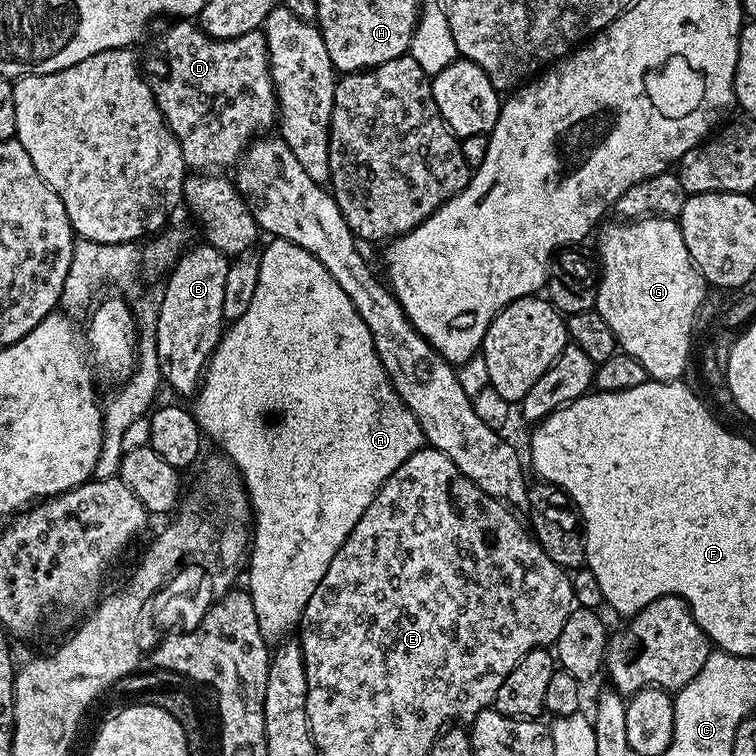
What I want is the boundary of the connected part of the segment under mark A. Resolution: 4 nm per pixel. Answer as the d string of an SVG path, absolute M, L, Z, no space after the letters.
M272 238L267 242L269 244L265 246L264 253L260 252L258 256L260 269L254 298L251 299L246 312L225 327L218 346L208 359L202 383L194 396L194 415L201 433L224 447L223 455L235 465L242 487L247 493L251 515L254 517L254 535L250 540L250 555L246 560L246 591L254 602L254 615L258 618L258 630L262 638L269 642L280 642L291 637L299 629L306 602L310 602L314 590L318 590L318 582L322 582L326 570L330 570L330 562L334 562L334 554L338 554L350 530L358 526L358 518L366 514L366 506L374 502L378 490L388 481L390 474L394 474L394 470L398 470L398 466L402 466L402 462L406 462L410 454L425 447L426 441L422 434L422 426L418 426L418 418L414 418L414 414L392 389L386 370L374 350L374 338L370 330L366 330L366 322L362 322L358 310L354 310L354 302L346 298L346 290L342 290L342 286L334 282L330 270L326 270L326 266L322 266L322 262L318 262L318 258L314 258L312 252L302 250L302 246L289 240Z

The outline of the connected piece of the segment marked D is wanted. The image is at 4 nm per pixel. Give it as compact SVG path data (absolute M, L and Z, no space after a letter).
M180 18L172 24L164 32L164 56L168 59L168 69L164 72L164 81L159 85L155 85L154 91L156 94L156 101L164 115L164 121L168 124L168 129L174 134L174 138L178 142L178 146L182 150L182 158L185 165L189 169L195 170L200 174L212 174L217 170L228 170L239 161L240 157L244 155L244 151L248 149L251 141L257 139L261 134L267 133L268 128L277 123L278 109L276 106L276 91L272 85L272 75L270 74L270 66L268 65L268 47L266 46L266 38L263 31L257 30L250 34L242 34L238 38L226 38L219 40L218 38L210 38L200 29L199 23L193 22L188 18Z

